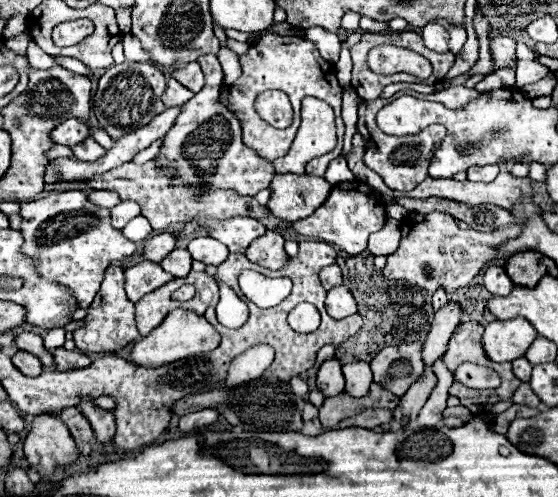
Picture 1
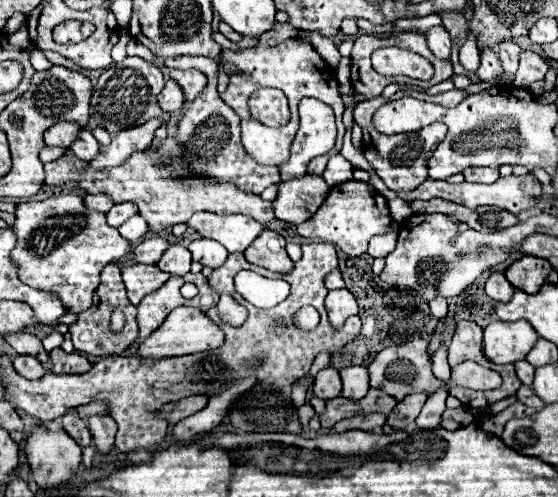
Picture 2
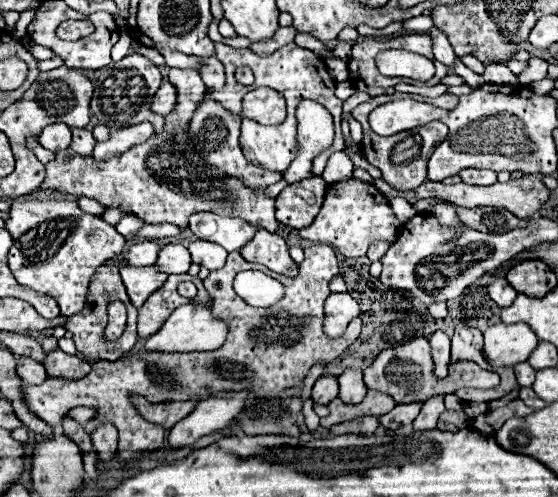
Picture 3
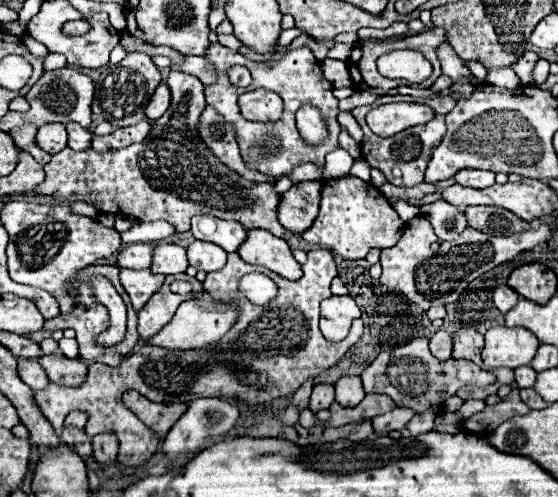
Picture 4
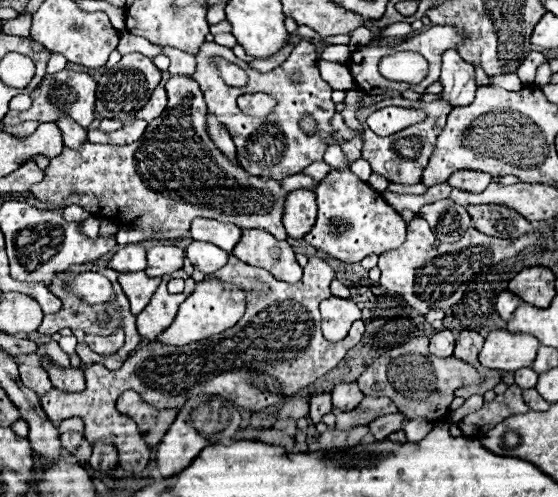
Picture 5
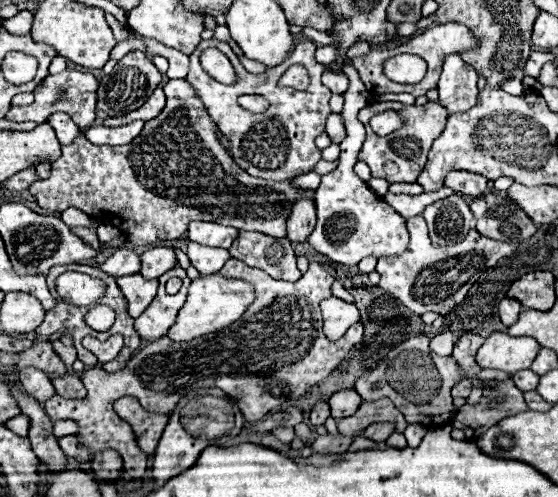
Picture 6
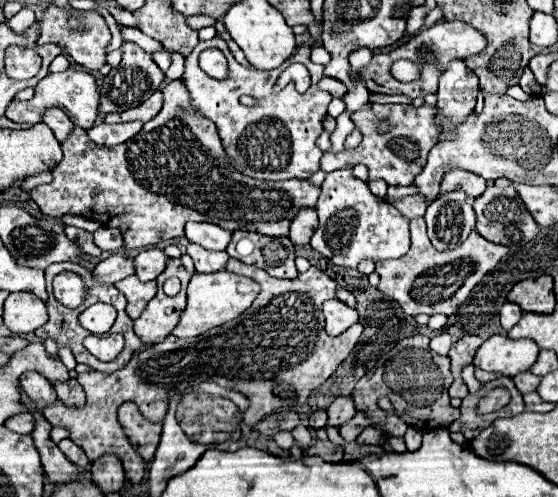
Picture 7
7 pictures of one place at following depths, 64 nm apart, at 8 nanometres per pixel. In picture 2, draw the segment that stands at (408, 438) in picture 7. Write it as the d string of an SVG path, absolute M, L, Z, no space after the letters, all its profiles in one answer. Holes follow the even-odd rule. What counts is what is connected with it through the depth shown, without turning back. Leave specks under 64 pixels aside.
M444 390L430 394L420 416L416 418L416 426L422 430L436 428L442 422L442 414L446 410L446 398L448 398L448 392L444 392Z

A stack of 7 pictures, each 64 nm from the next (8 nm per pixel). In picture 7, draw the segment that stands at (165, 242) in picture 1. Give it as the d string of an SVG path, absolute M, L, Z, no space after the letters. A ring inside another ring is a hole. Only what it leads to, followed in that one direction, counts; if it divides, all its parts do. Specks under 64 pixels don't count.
M114 254L114 256L98 262L96 268L92 270L92 274L94 274L94 282L116 284L116 282L124 280L126 276L134 274L134 264L132 264L132 258L126 258L124 254Z

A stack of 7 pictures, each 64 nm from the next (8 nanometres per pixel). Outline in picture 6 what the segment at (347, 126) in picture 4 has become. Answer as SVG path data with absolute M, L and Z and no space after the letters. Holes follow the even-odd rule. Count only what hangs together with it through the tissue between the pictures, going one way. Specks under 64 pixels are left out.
M340 114L328 116L328 120L326 120L326 132L328 132L331 140L338 144L346 137L346 130L344 130L344 126L340 122Z

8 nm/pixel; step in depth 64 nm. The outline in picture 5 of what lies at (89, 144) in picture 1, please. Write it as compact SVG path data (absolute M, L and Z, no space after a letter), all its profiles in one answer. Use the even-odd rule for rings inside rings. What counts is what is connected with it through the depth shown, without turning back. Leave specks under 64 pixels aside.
M64 116L64 118L60 118L56 122L56 126L62 132L64 146L68 146L68 148L80 148L86 142L86 130L80 124L76 124L72 118Z

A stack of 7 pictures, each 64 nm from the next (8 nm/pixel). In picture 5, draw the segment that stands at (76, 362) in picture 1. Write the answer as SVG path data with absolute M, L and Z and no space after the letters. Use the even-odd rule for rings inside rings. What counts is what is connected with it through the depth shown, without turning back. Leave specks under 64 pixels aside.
M44 366L50 374L50 380L62 392L80 392L84 390L84 370L80 368L60 368L60 366Z

